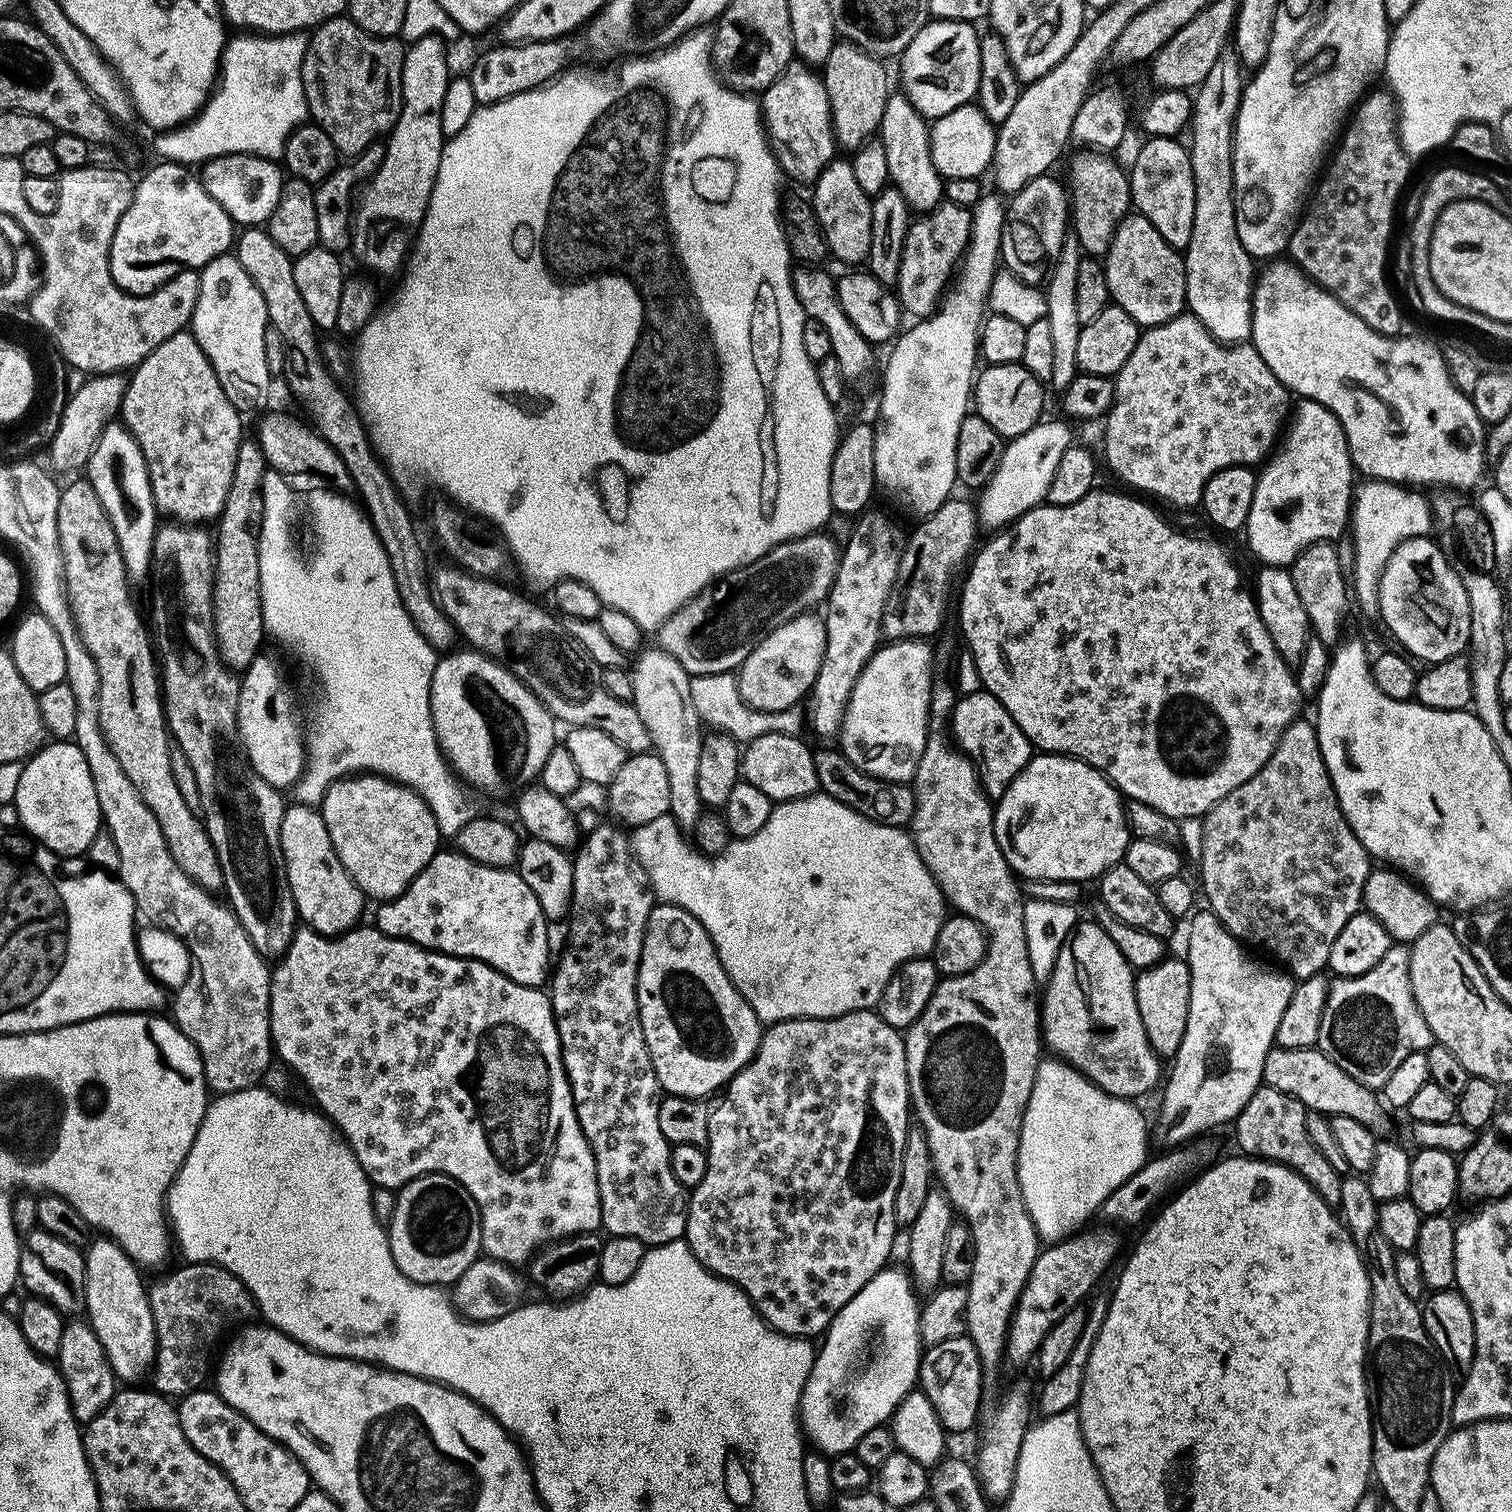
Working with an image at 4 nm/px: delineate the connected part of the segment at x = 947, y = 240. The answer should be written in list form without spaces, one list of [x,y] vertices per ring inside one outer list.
[[[945,203],[944,224],[935,224],[932,218],[916,218],[909,223],[906,244],[902,250],[902,266],[894,285],[900,307],[912,318],[931,316],[936,311],[963,255],[968,249],[972,213],[962,205]]]

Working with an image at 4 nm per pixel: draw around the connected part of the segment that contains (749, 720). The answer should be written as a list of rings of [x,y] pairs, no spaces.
[[[733,673],[693,676],[691,698],[703,723],[707,725],[709,723],[713,729],[727,732],[738,742],[747,742],[768,733],[800,736],[803,728],[806,728],[806,712],[801,705],[788,707],[782,711],[758,711],[749,707],[741,698],[739,681]]]

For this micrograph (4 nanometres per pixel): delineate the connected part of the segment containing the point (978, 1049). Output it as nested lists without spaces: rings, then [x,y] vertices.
[[[933,731],[931,735],[929,735],[922,758],[916,767],[916,774],[914,777],[916,810],[910,823],[910,835],[914,843],[916,843],[916,849],[922,858],[922,862],[930,869],[933,878],[938,882],[938,886],[944,891],[945,901],[947,901],[951,907],[953,904],[953,906],[956,907],[953,909],[955,909],[959,915],[974,918],[974,922],[978,922],[984,927],[984,933],[988,935],[988,949],[982,958],[982,962],[978,962],[978,966],[974,966],[974,970],[970,970],[961,976],[946,976],[941,979],[934,990],[934,994],[930,998],[930,1002],[926,1002],[926,1010],[922,1010],[920,1017],[918,1017],[918,1019],[903,1033],[904,1053],[906,1054],[906,1074],[908,1075],[908,1099],[910,1101],[910,1108],[914,1113],[915,1119],[916,1116],[920,1119],[917,1120],[919,1127],[923,1128],[924,1133],[926,1134],[926,1142],[930,1146],[930,1154],[932,1155],[932,1171],[935,1179],[938,1181],[939,1187],[948,1195],[948,1200],[951,1202],[953,1209],[958,1213],[959,1219],[968,1225],[970,1234],[974,1238],[974,1270],[966,1285],[968,1289],[966,1334],[974,1342],[974,1346],[980,1355],[980,1365],[985,1369],[983,1399],[987,1401],[986,1407],[982,1412],[982,1427],[979,1429],[979,1432],[981,1431],[980,1453],[977,1454],[976,1460],[974,1459],[974,1467],[977,1476],[980,1478],[980,1486],[984,1489],[984,1495],[988,1497],[989,1501],[996,1502],[997,1500],[997,1502],[1003,1502],[1007,1500],[1008,1495],[1012,1493],[1012,1487],[1016,1481],[1016,1467],[1020,1461],[1022,1442],[1024,1441],[1024,1435],[1027,1434],[1030,1427],[1028,1415],[1030,1415],[1031,1412],[1034,1412],[1033,1405],[1032,1408],[1028,1405],[1028,1392],[1024,1388],[1008,1388],[997,1398],[997,1400],[992,1400],[996,1396],[996,1372],[992,1368],[999,1366],[1000,1359],[1001,1362],[1005,1359],[1008,1328],[1012,1325],[1012,1311],[1016,1309],[1018,1298],[1022,1294],[1026,1282],[1030,1278],[1030,1270],[1034,1266],[1036,1256],[1042,1250],[1042,1243],[1040,1244],[1039,1238],[1036,1237],[1036,1224],[1032,1221],[1035,1220],[1033,1213],[1026,1210],[1026,1202],[1022,1198],[1022,1186],[1018,1182],[1018,1170],[1016,1169],[1018,1150],[1020,1149],[1022,1122],[1024,1121],[1024,1115],[1026,1114],[1026,1106],[1030,1102],[1030,1094],[1034,1090],[1036,1071],[1040,1068],[1042,1063],[1042,1055],[1040,1056],[1040,1048],[1042,1052],[1042,1029],[1040,1026],[1040,1006],[1042,1000],[1038,995],[1038,988],[1036,992],[1038,981],[1034,974],[1033,967],[1030,966],[1030,950],[1026,950],[1026,922],[1024,921],[1024,901],[1026,896],[1022,891],[1021,881],[1012,870],[1009,857],[1006,855],[1006,852],[1004,856],[1003,850],[1000,849],[1003,847],[1001,840],[996,837],[996,813],[994,811],[993,801],[990,799],[988,793],[984,791],[984,786],[980,782],[980,774],[976,765],[973,764],[959,748],[954,746],[953,741],[949,739],[945,733],[944,736],[942,733],[936,731]]]

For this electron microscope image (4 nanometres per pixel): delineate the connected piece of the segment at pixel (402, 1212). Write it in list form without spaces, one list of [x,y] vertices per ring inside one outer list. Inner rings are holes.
[[[426,1174],[411,1180],[409,1184],[396,1192],[396,1205],[394,1206],[394,1218],[387,1221],[386,1231],[388,1233],[388,1245],[390,1246],[390,1254],[394,1254],[394,1262],[398,1266],[398,1270],[402,1270],[402,1274],[406,1274],[406,1278],[410,1278],[419,1284],[434,1284],[437,1286],[455,1285],[458,1278],[462,1278],[462,1274],[466,1274],[466,1270],[470,1270],[470,1266],[474,1261],[481,1259],[482,1249],[480,1239],[482,1238],[482,1230],[480,1229],[480,1207],[474,1202],[472,1195],[467,1192],[463,1186],[452,1176],[446,1174]]]

